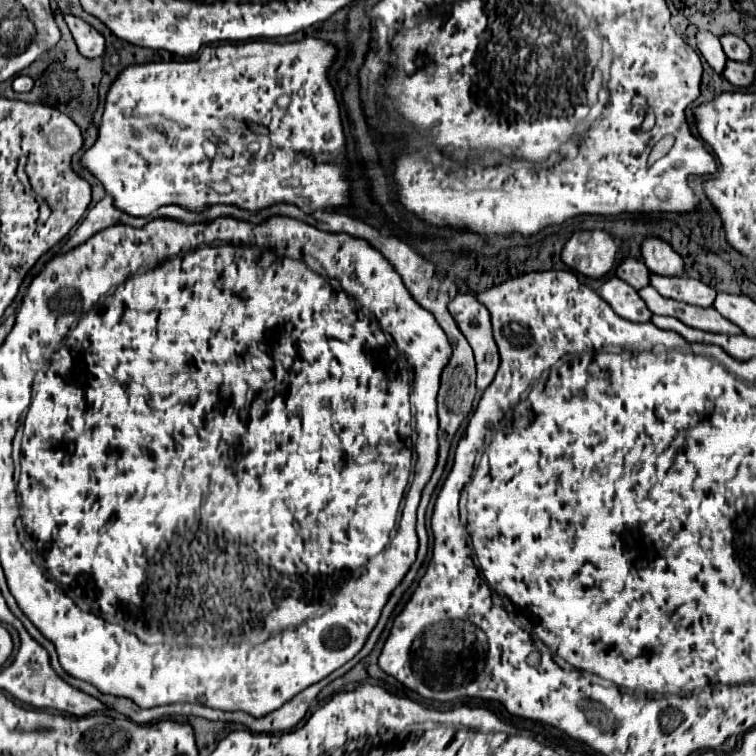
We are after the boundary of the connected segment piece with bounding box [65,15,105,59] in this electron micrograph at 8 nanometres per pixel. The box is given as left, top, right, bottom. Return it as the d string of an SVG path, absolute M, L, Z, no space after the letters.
M65 15L65 23L79 47L79 53L85 57L101 57L105 53L105 39L83 19L73 17L73 15Z

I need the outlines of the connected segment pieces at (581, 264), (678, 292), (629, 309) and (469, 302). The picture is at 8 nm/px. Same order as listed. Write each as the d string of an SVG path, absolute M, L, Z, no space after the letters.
M605 231L575 233L563 247L561 259L573 271L587 277L603 277L615 263L617 245Z
M651 273L651 285L663 297L699 305L699 307L711 307L715 301L715 295L717 295L705 283L701 283L697 279L689 279L689 277L667 277L667 275Z
M609 277L607 281L603 281L603 285L599 287L599 295L613 307L619 317L637 323L651 321L651 311L647 309L639 293L619 277Z
M459 293L449 303L449 313L453 315L457 327L473 347L477 370L477 394L482 394L493 381L499 367L499 353L491 335L489 311L485 305L477 301L475 295Z

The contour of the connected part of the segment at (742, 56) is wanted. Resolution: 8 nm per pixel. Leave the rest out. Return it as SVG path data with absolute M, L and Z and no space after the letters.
M721 35L719 39L721 39L723 51L725 51L725 55L729 59L733 59L733 61L749 61L751 49L741 37L737 37L737 35Z

